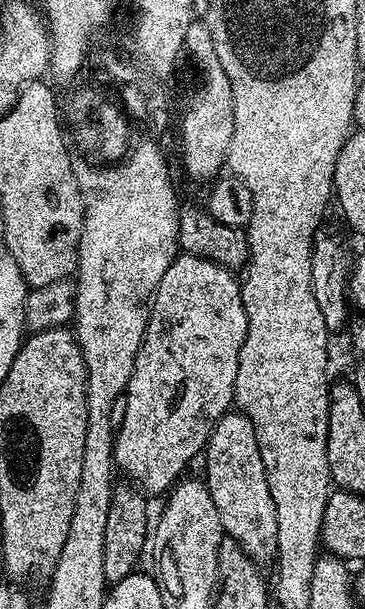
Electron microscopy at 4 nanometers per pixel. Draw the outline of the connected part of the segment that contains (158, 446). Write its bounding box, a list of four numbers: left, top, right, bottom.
[114,254,248,493]

